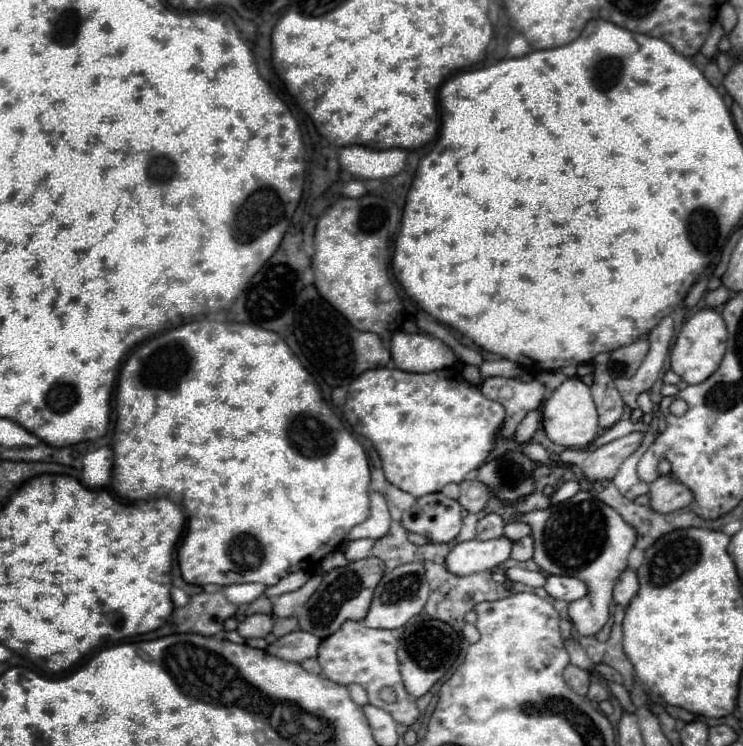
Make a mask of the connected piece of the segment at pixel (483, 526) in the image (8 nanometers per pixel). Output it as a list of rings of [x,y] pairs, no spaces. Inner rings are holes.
[[[487,513],[479,523],[477,523],[477,539],[499,539],[503,537],[503,527],[505,521],[497,513]]]

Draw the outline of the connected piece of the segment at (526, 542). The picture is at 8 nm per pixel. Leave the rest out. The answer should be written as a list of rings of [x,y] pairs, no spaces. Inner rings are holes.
[[[523,537],[523,539],[515,541],[511,557],[515,561],[529,561],[533,557],[533,539],[531,537]]]

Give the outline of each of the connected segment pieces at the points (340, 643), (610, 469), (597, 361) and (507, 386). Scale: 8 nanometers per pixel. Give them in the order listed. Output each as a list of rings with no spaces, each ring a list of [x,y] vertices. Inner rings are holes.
[[[347,621],[347,623],[343,623],[343,627],[335,635],[329,635],[327,639],[323,639],[319,643],[317,659],[321,665],[323,677],[327,677],[339,685],[349,685],[349,683],[363,685],[369,695],[369,703],[385,709],[397,723],[413,725],[417,721],[419,709],[415,705],[415,697],[411,697],[405,691],[403,681],[401,681],[401,673],[399,673],[395,631],[371,629],[363,621]],[[385,687],[395,693],[395,699],[391,703],[387,703],[381,697],[381,691]]]
[[[635,431],[621,439],[615,439],[595,451],[579,451],[579,449],[565,449],[561,453],[561,461],[577,465],[587,479],[591,481],[605,481],[613,479],[621,463],[641,445],[643,433]]]
[[[601,353],[593,359],[593,385],[591,385],[591,393],[595,399],[595,407],[599,413],[599,425],[601,429],[611,427],[613,423],[619,421],[621,413],[623,413],[623,401],[621,395],[613,383],[613,377],[607,371],[607,363],[609,363],[611,353]]]
[[[489,377],[481,385],[481,393],[487,399],[493,399],[501,403],[507,411],[505,423],[503,423],[503,437],[513,437],[517,425],[521,419],[541,407],[545,395],[545,385],[533,377],[531,381],[521,381],[521,379],[505,379],[505,377]]]

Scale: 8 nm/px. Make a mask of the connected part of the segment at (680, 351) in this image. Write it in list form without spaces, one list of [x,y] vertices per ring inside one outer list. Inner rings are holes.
[[[709,307],[697,311],[687,319],[687,323],[683,325],[683,329],[675,339],[675,345],[671,351],[671,369],[689,385],[705,381],[709,375],[717,371],[725,355],[725,341],[727,341],[727,329],[721,313]]]

